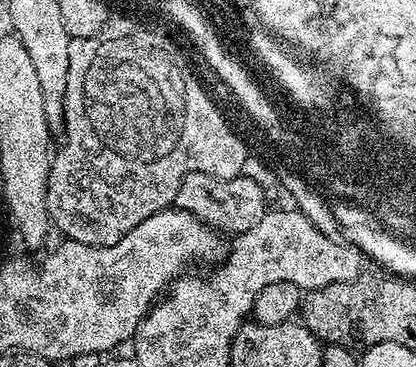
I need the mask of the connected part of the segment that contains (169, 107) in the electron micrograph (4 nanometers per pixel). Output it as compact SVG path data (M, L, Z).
M140 20L131 23L114 22L114 28L107 28L103 34L95 34L93 38L74 38L68 43L70 48L70 72L66 76L66 96L64 97L64 128L60 142L60 151L53 153L48 168L48 216L53 227L64 233L69 242L90 244L91 246L113 246L126 236L126 232L138 228L142 220L154 216L158 212L169 209L178 196L178 184L190 172L206 172L215 178L239 178L243 172L243 161L250 154L242 148L239 133L226 124L221 107L212 103L204 86L192 75L184 54L164 34L143 26Z

